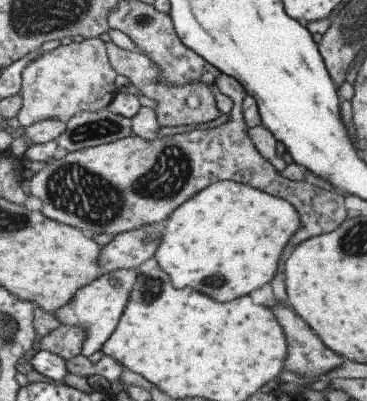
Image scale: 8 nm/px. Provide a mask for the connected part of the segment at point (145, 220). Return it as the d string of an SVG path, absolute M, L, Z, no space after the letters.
M219 73L214 80L213 90L233 97L234 104L228 114L229 121L226 123L214 128L195 128L187 132L164 136L160 139L155 137L147 140L131 134L107 144L71 151L61 159L51 159L47 162L37 174L34 174L26 182L24 188L28 194L41 200L43 208L40 212L43 216L80 230L89 238L97 236L97 234L112 234L115 236L143 225L159 224L163 218L168 217L172 210L175 210L190 196L217 181L233 181L280 198L296 210L299 218L301 218L300 228L291 235L289 244L282 249L276 271L268 284L262 290L255 290L248 295L258 305L265 304L265 306L269 306L273 303L285 303L289 307L283 282L283 261L289 256L292 246L297 246L305 239L331 232L346 219L346 209L343 206L344 196L337 192L334 193L313 186L306 181L290 181L281 177L279 171L275 170L267 160L257 153L247 134L245 134L245 127L247 126L244 123L240 105L245 92L241 85L234 78Z

